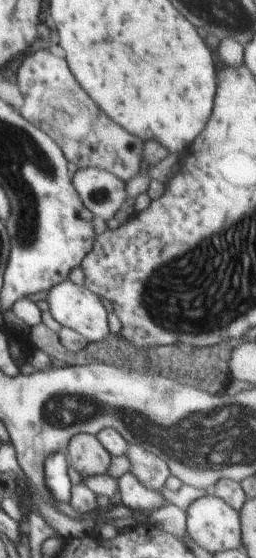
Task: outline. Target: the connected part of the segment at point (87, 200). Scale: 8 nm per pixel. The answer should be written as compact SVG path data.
M78 169L73 175L72 183L83 205L94 217L100 217L103 221L115 217L128 197L126 182L103 169Z

